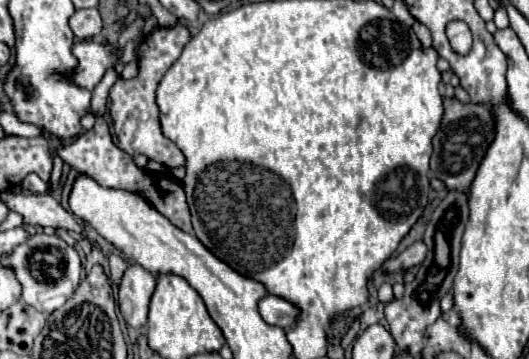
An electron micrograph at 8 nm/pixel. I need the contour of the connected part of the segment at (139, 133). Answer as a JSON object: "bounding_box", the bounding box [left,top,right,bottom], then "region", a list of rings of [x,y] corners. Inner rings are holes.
{"bounding_box":[110,26,190,168],"region":[[[172,26],[172,28],[158,28],[150,36],[144,38],[144,42],[138,46],[138,60],[140,60],[140,72],[132,80],[118,78],[116,84],[110,88],[110,114],[114,120],[114,132],[118,136],[118,148],[128,152],[130,156],[144,154],[148,160],[156,160],[168,168],[184,166],[184,156],[178,150],[178,146],[168,140],[160,130],[158,120],[158,104],[156,104],[156,88],[162,80],[162,76],[168,72],[168,68],[178,60],[182,54],[182,48],[190,40],[190,32],[186,26]]]}

